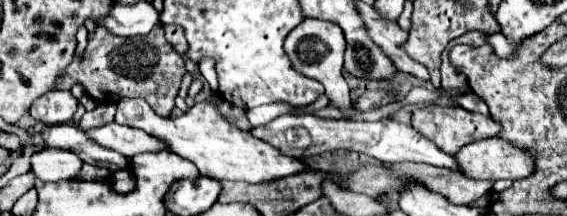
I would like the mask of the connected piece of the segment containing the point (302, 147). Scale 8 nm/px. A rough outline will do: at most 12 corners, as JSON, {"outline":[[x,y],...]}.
{"outline":[[278,116],[250,130],[292,158],[356,150],[460,170],[410,124]]}

